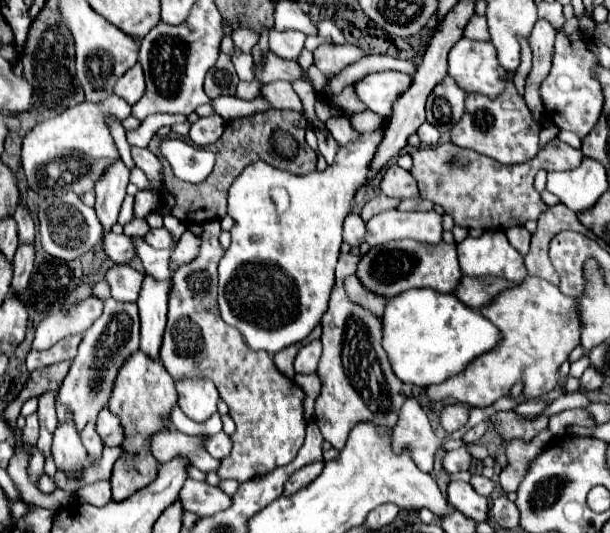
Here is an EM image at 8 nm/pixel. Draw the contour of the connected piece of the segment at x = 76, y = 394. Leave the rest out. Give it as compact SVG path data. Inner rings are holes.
M115 299L103 301L101 317L83 333L79 343L79 353L71 363L71 369L65 381L59 387L59 421L67 413L75 417L77 429L81 431L87 421L99 415L99 409L107 405L111 397L111 385L123 365L123 361L139 349L139 313L135 303L119 303Z

